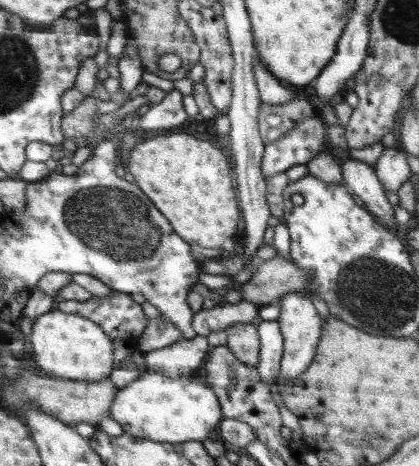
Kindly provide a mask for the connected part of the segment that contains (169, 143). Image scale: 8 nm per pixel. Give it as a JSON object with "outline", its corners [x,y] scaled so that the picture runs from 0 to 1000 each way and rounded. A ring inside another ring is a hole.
{"outline":[[[444,285],[377,290],[344,300],[327,307],[310,326],[305,378],[325,393],[334,393],[344,410],[353,410],[363,436],[372,436],[372,444],[382,444],[382,453],[391,453],[391,461],[411,470],[418,498],[449,521],[470,524],[482,532],[530,534],[535,517],[554,513],[573,448],[554,406],[549,354],[539,337],[516,315],[501,311],[501,303],[482,303]]]}

